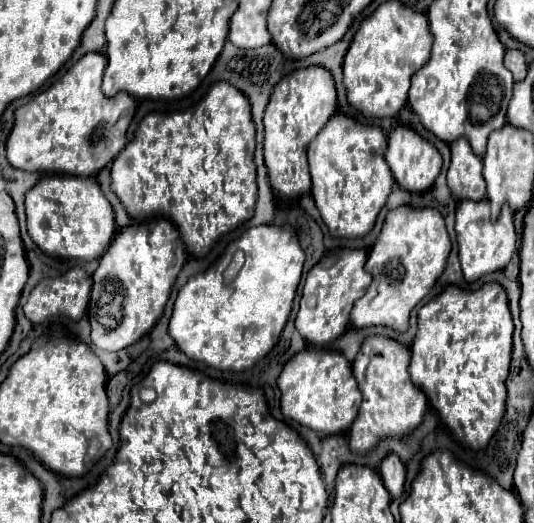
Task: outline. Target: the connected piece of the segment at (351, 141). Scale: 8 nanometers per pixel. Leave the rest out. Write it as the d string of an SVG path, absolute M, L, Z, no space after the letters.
M335 113L319 135L311 141L307 157L311 169L311 195L333 237L363 237L385 205L395 184L389 165L385 163L387 137L377 125L366 125Z

